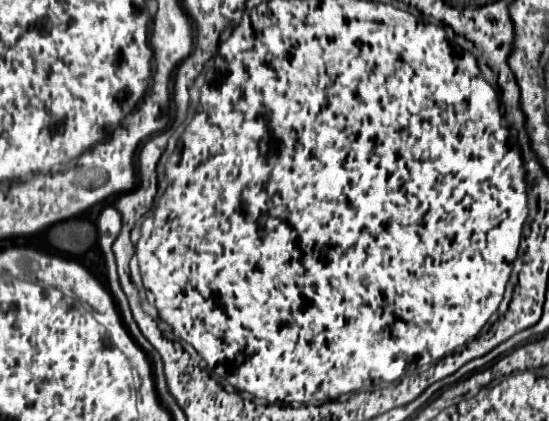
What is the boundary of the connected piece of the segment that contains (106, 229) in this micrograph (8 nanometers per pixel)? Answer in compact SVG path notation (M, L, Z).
M106 207L98 217L98 241L100 247L112 247L122 227L122 217L114 207Z

